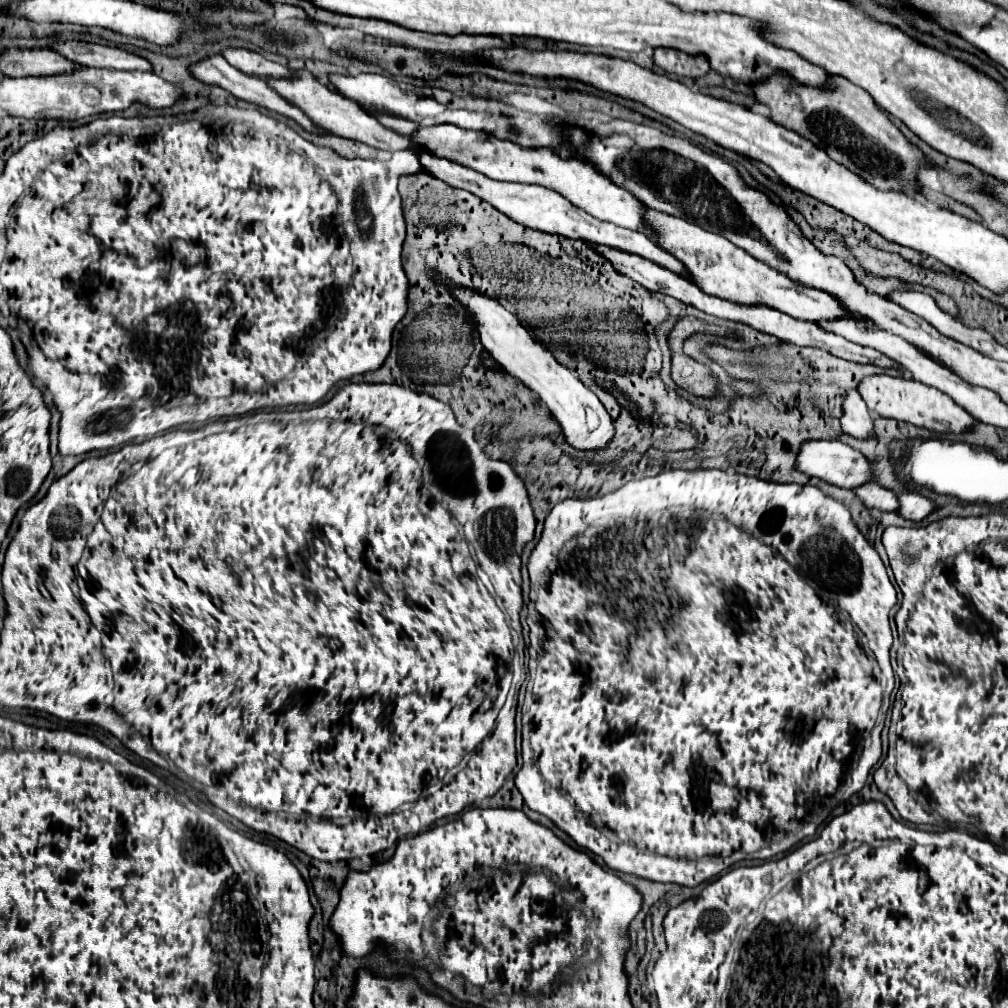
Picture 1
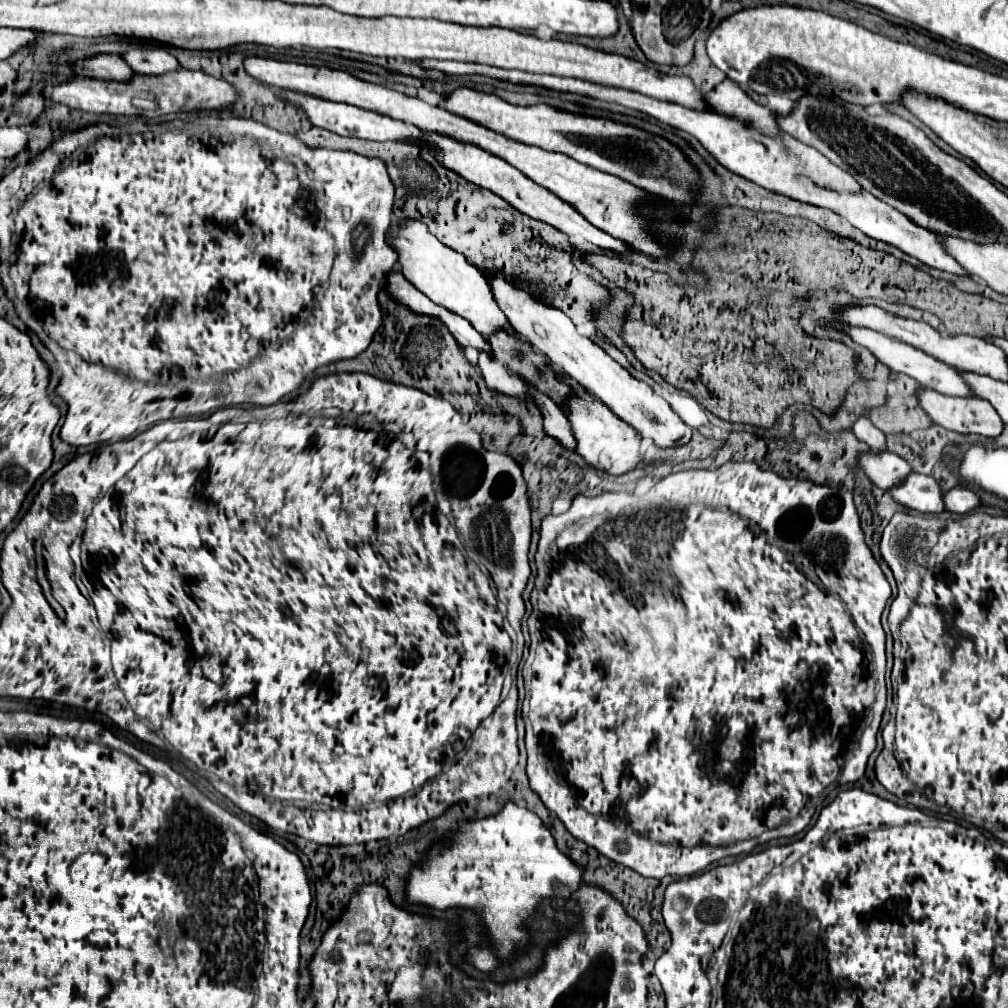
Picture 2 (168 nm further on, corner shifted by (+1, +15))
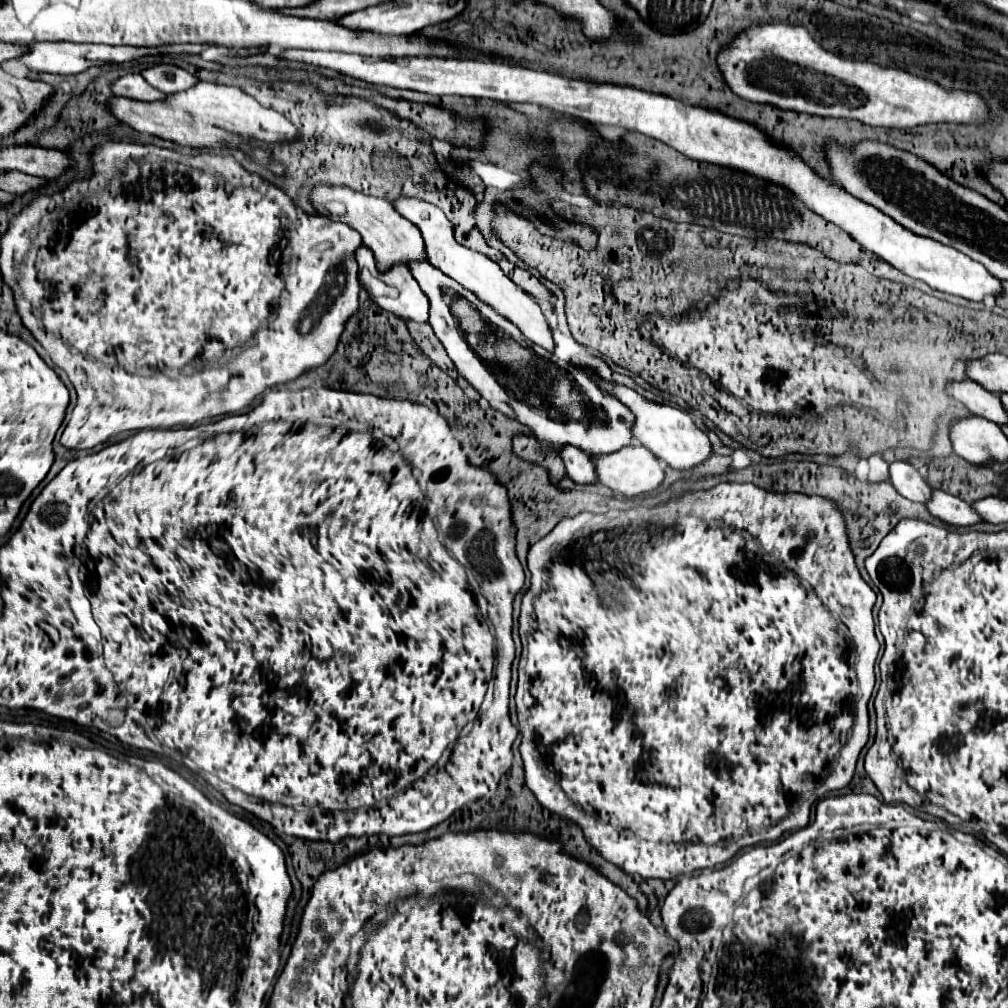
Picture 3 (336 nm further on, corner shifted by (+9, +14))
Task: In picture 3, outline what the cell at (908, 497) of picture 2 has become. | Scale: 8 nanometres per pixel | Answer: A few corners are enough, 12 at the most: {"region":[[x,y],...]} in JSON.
{"region":[[931,488],[925,506],[947,524],[969,526],[981,516],[967,502]]}

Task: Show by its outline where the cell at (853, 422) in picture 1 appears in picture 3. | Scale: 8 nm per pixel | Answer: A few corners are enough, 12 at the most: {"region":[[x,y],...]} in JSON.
{"region":[[881,454],[869,456],[869,478],[887,482],[887,462]]}

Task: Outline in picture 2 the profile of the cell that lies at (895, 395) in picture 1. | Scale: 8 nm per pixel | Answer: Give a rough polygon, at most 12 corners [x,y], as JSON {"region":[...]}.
{"region":[[919,389],[937,425],[995,439],[1005,425],[979,397],[943,397]]}

